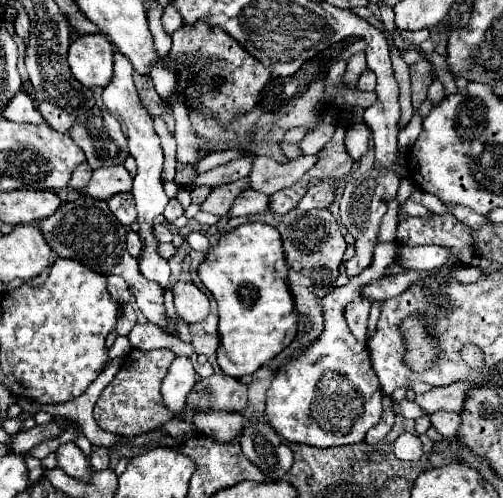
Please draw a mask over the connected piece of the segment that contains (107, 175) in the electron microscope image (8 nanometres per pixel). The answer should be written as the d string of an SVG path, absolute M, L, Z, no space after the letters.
M115 165L115 167L101 167L97 171L93 171L93 177L89 181L87 187L83 187L79 193L81 195L89 195L93 199L109 199L115 193L121 191L131 191L131 175L123 165Z

